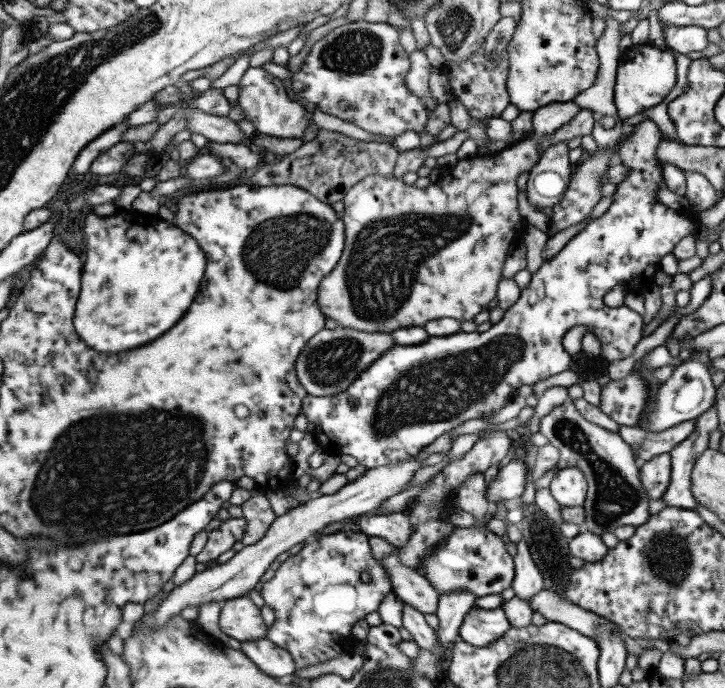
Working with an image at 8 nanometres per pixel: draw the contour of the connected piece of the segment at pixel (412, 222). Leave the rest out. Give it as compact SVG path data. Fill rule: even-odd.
M563 102L563 104L549 104L539 108L537 112L533 112L533 134L527 136L521 142L515 142L511 146L507 146L505 150L499 150L491 156L475 156L471 160L459 160L457 166L445 168L443 170L443 180L439 184L431 184L429 188L415 188L415 186L407 186L405 182L401 182L395 176L367 176L363 182L355 184L355 188L351 188L351 192L345 196L345 218L343 222L347 222L347 250L343 254L343 260L339 264L339 268L335 268L335 272L331 272L331 276L327 276L327 280L323 280L321 288L319 288L319 306L323 308L323 312L327 314L327 318L333 318L339 328L355 328L355 330L363 330L363 332L383 332L383 334L391 334L399 328L411 328L411 326L427 326L431 320L441 320L441 318L457 318L457 320L471 320L481 314L483 310L491 310L491 304L497 298L497 286L499 282L503 282L503 260L507 260L505 256L509 256L511 248L525 238L525 226L527 222L519 216L517 210L517 180L519 174L529 172L535 162L541 158L541 150L539 150L539 142L545 140L549 134L553 134L555 130L559 130L561 126L565 126L573 116L577 116L579 106L573 102Z

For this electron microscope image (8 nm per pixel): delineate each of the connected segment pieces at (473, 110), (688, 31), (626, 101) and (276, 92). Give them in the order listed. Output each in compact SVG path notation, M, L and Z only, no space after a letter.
M483 48L471 58L471 60L461 60L461 62L447 62L445 72L449 74L449 82L455 90L455 96L467 106L469 114L479 122L483 118L501 118L503 110L511 104L511 96L507 92L507 74L509 74L509 58L507 52L503 54L503 60L491 62Z
M661 26L663 32L663 42L679 52L679 54L689 54L689 52L701 52L709 42L705 40L707 30L701 26Z
M635 44L621 52L617 60L617 76L615 76L615 88L613 88L613 102L617 108L617 116L621 120L641 114L647 108L659 104L675 86L675 58L667 50L659 50L655 46Z
M261 66L249 68L239 82L237 106L243 110L245 120L249 120L257 128L257 132L261 132L261 134L275 136L275 138L303 138L305 132L309 130L311 112L307 112L295 100L291 102L287 92L289 92L289 88L285 88L285 84L279 78L267 74Z

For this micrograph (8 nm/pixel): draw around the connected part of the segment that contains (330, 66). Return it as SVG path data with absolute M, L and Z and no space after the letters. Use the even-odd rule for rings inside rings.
M353 22L331 30L313 44L303 68L293 74L293 92L305 102L313 102L321 112L333 114L343 122L353 122L365 132L397 138L405 132L423 132L429 118L439 108L439 100L419 98L407 90L407 70L411 60L401 46L401 32L389 22Z

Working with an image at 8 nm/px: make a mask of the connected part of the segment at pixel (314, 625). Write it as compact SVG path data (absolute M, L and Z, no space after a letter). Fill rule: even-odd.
M339 530L315 538L307 542L299 554L285 558L285 564L277 570L275 578L263 584L261 596L275 612L275 624L269 626L267 638L293 654L297 670L341 654L355 654L355 624L365 620L367 614L379 612L393 590L395 586L389 570L371 554L369 534L363 530ZM365 570L371 574L369 582L363 582Z

